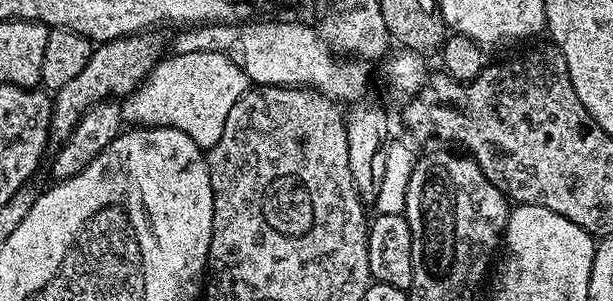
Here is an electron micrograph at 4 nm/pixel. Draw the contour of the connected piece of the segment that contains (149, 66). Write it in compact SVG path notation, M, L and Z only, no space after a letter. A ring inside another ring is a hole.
M144 30L133 36L100 43L92 51L89 62L85 62L85 70L81 70L81 74L77 74L73 82L61 86L54 93L51 102L50 135L54 139L56 136L56 141L67 140L85 110L89 110L93 104L102 104L112 98L125 98L143 83L143 79L155 69L161 59L159 40L155 34L154 31Z

